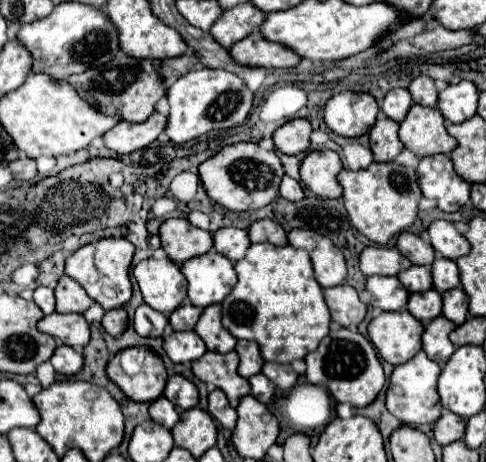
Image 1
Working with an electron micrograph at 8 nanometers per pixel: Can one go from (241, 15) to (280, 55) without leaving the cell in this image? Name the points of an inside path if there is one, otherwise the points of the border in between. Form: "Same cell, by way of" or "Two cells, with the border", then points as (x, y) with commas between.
Two cells, with the border (230, 49), (234, 44), (236, 44), (236, 42), (239, 42), (240, 40), (247, 38), (250, 34), (252, 34), (252, 32), (259, 30)

